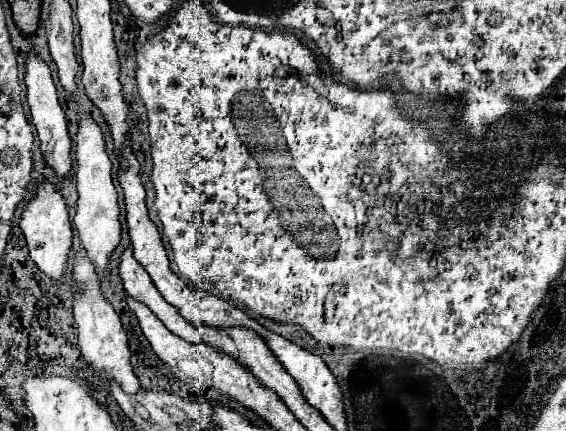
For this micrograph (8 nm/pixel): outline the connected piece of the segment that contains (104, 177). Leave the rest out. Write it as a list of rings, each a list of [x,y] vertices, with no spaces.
[[[79,112],[79,134],[77,134],[77,214],[75,214],[75,228],[79,232],[81,246],[87,252],[87,258],[93,262],[95,272],[99,276],[107,274],[107,264],[111,258],[111,252],[121,242],[121,224],[119,224],[119,206],[117,206],[117,190],[111,180],[111,162],[105,152],[103,132],[93,122],[93,118],[85,112]]]

